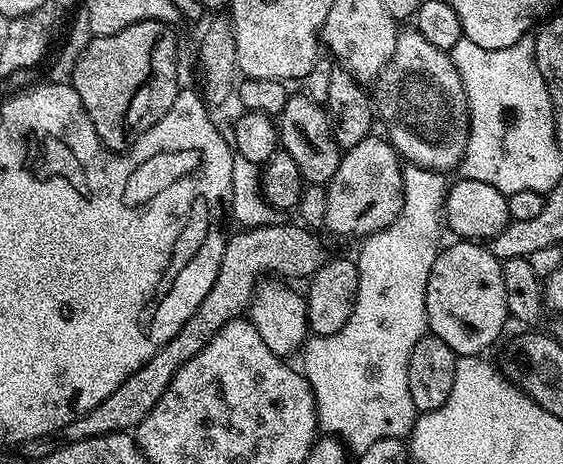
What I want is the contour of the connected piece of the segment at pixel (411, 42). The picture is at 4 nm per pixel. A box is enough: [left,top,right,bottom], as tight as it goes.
[375,28,469,170]

